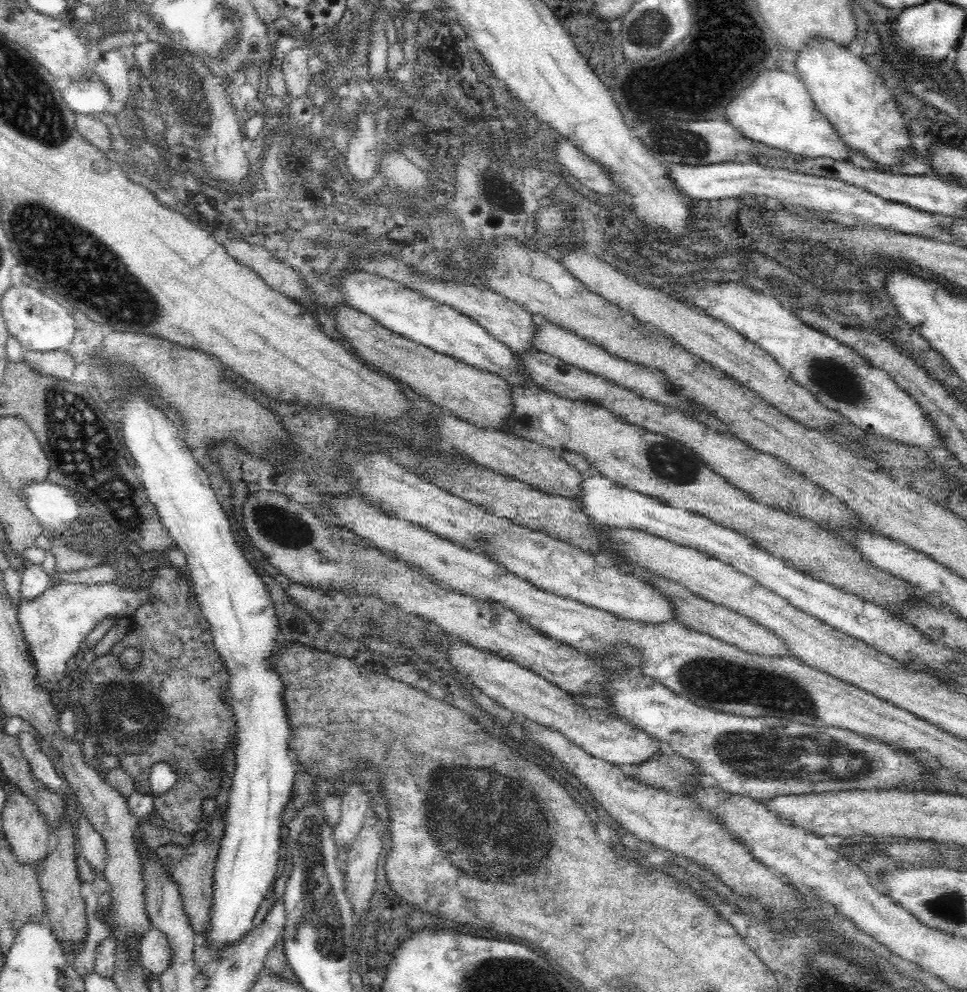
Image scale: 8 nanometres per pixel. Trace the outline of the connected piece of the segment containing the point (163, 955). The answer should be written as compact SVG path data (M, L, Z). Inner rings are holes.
M151 928L140 940L140 963L148 973L160 976L170 968L173 950L162 931Z

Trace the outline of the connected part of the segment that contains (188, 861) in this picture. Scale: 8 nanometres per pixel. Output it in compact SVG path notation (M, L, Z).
M218 810L213 814L212 823L206 827L208 836L202 842L194 843L189 847L172 846L172 843L166 843L156 849L156 853L161 858L161 863L171 872L171 878L177 884L189 925L194 930L194 933L200 934L200 936L204 936L204 932L212 924L214 871L224 830L222 815Z

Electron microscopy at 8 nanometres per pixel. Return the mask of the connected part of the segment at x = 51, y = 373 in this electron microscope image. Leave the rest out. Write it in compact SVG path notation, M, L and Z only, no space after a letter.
M25 350L21 358L42 377L60 378L62 381L70 380L70 374L74 370L74 358L70 358L68 353L63 351Z

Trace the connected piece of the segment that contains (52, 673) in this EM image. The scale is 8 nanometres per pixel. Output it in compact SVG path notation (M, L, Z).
M114 583L102 586L52 584L33 599L20 598L15 608L36 673L46 680L58 682L66 674L66 662L74 659L74 654L86 640L88 632L102 618L106 618L108 614L130 617L132 612L148 601L145 585L137 591L130 591Z

